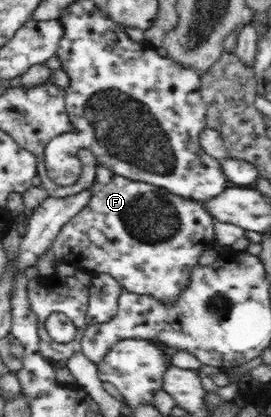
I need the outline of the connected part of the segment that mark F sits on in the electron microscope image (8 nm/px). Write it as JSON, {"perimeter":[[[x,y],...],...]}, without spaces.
{"perimeter":[[[100,164],[96,168],[95,182],[90,190],[92,197],[89,203],[62,226],[50,251],[36,265],[39,274],[44,277],[52,275],[58,266],[54,263],[61,261],[60,264],[70,264],[91,274],[109,274],[121,284],[124,291],[155,298],[170,308],[182,296],[183,289],[191,280],[192,269],[198,265],[203,252],[217,247],[215,218],[198,201],[177,197],[164,188],[146,182],[123,178]]]}

